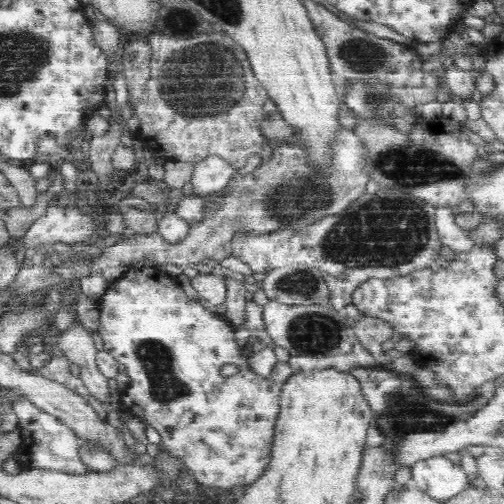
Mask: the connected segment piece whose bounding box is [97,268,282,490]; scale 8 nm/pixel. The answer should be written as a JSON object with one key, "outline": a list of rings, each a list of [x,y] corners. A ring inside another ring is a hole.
{"outline":[[[130,268],[119,279],[111,284],[111,287],[102,296],[102,304],[97,304],[100,308],[100,318],[98,332],[104,341],[104,349],[112,357],[126,367],[126,374],[130,377],[127,388],[121,392],[121,412],[144,417],[146,424],[156,428],[162,437],[160,446],[174,456],[177,456],[190,470],[201,486],[208,488],[222,488],[230,490],[234,485],[249,485],[263,473],[268,466],[271,457],[272,442],[274,440],[275,422],[280,412],[279,401],[281,386],[274,384],[272,378],[262,378],[252,372],[249,359],[244,355],[243,348],[235,341],[235,328],[222,316],[205,309],[198,300],[192,300],[186,296],[184,290],[172,280],[172,276],[160,271],[158,268]],[[227,364],[233,364],[238,368],[238,373],[234,376],[222,376],[221,368]]]}

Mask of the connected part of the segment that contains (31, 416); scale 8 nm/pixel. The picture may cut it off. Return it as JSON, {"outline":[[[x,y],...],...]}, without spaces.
{"outline":[[[26,396],[12,403],[12,411],[19,420],[17,428],[23,438],[19,450],[14,454],[15,459],[26,468],[54,469],[77,475],[87,474],[88,469],[80,458],[79,437],[55,416],[38,409]]]}

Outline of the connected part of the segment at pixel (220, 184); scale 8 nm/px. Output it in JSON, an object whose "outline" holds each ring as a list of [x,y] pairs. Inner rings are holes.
{"outline":[[[218,155],[207,156],[197,162],[192,174],[193,192],[196,195],[210,195],[223,189],[236,174],[235,168]]]}

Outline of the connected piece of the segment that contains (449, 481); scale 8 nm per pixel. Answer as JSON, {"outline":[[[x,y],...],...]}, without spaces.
{"outline":[[[442,455],[415,462],[410,469],[411,484],[438,502],[450,500],[470,485],[461,465]]]}

